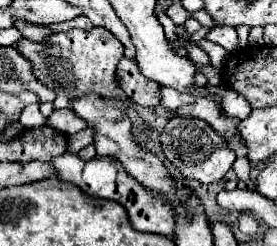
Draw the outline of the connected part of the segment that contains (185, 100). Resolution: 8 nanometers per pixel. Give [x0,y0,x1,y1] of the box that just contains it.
[161,87,189,111]

